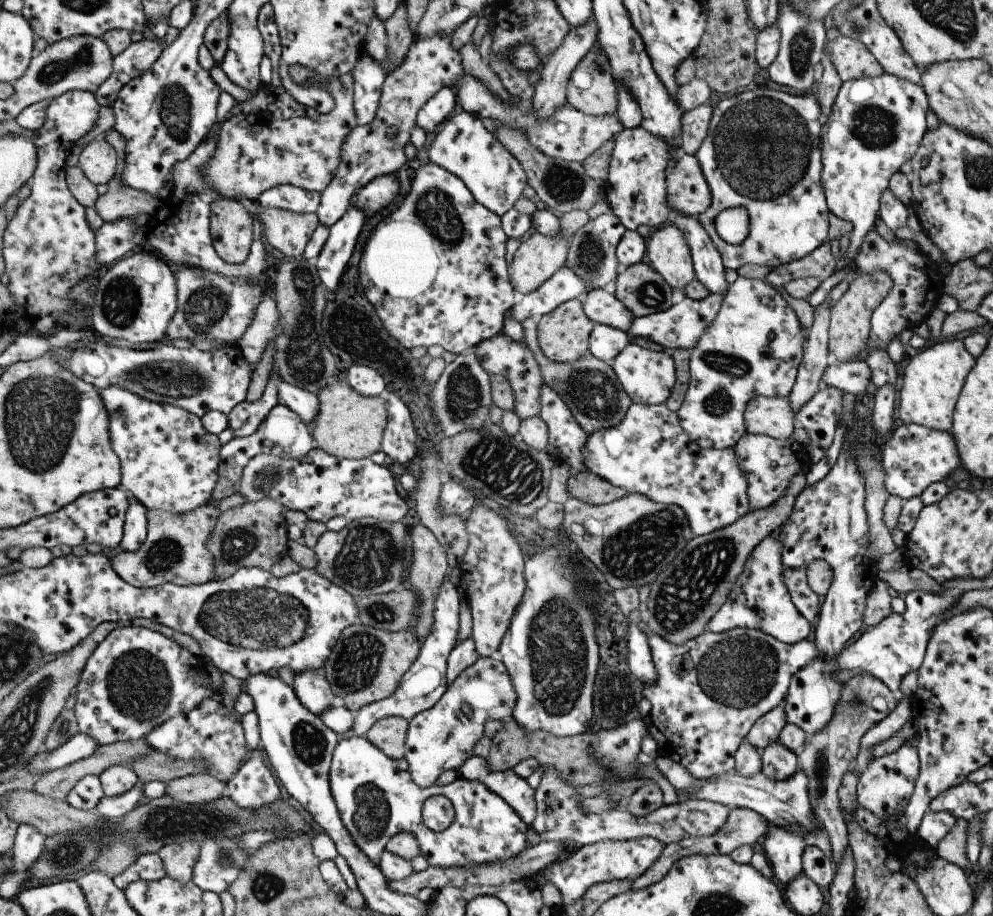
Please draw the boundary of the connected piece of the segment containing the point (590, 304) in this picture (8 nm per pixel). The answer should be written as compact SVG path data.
M604 289L586 292L582 297L582 304L586 316L591 321L625 333L630 330L632 321L636 318L615 296Z

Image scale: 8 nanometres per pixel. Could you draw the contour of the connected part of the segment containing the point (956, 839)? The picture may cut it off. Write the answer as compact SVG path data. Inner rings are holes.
M958 819L953 824L952 830L948 831L933 848L934 854L963 869L966 869L970 864L966 857L968 823L969 821L966 819Z

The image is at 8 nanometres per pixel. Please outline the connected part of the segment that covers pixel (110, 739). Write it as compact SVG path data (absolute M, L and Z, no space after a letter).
M134 625L116 627L94 649L80 675L74 708L79 732L93 738L98 747L142 739L174 715L194 710L204 699L213 695L204 678L204 665L202 656L190 653L159 632Z

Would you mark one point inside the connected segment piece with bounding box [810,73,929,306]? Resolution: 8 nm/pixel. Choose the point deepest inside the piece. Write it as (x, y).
(876, 124)

